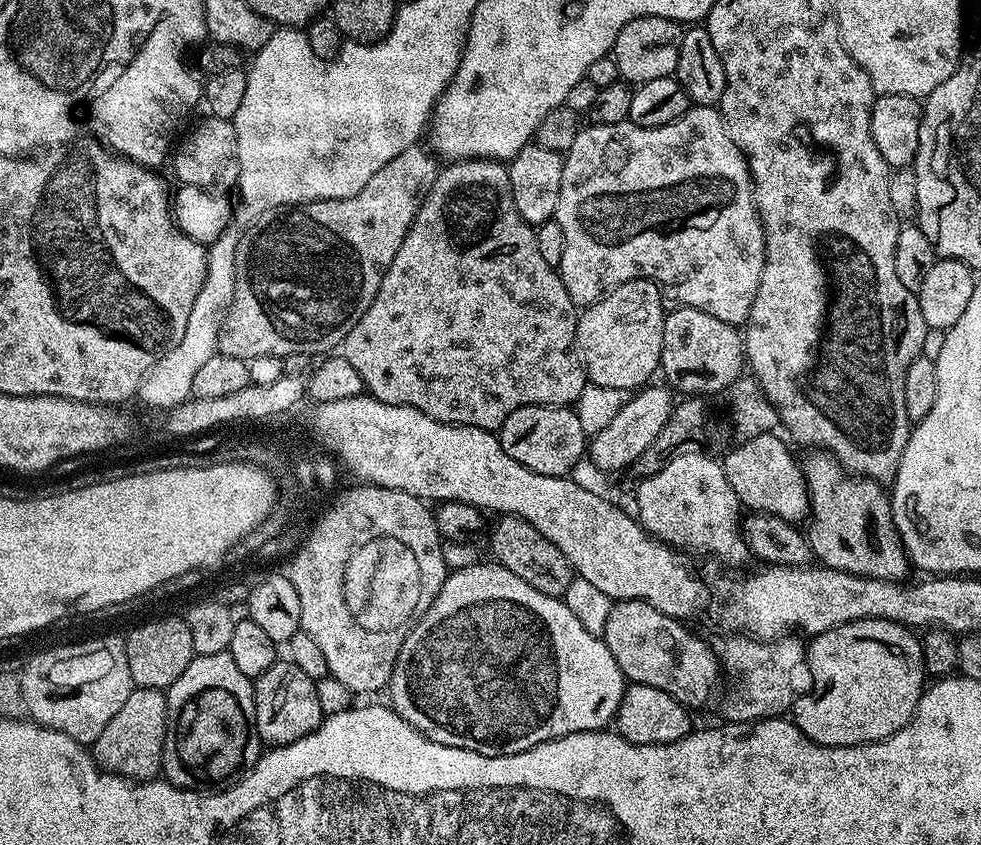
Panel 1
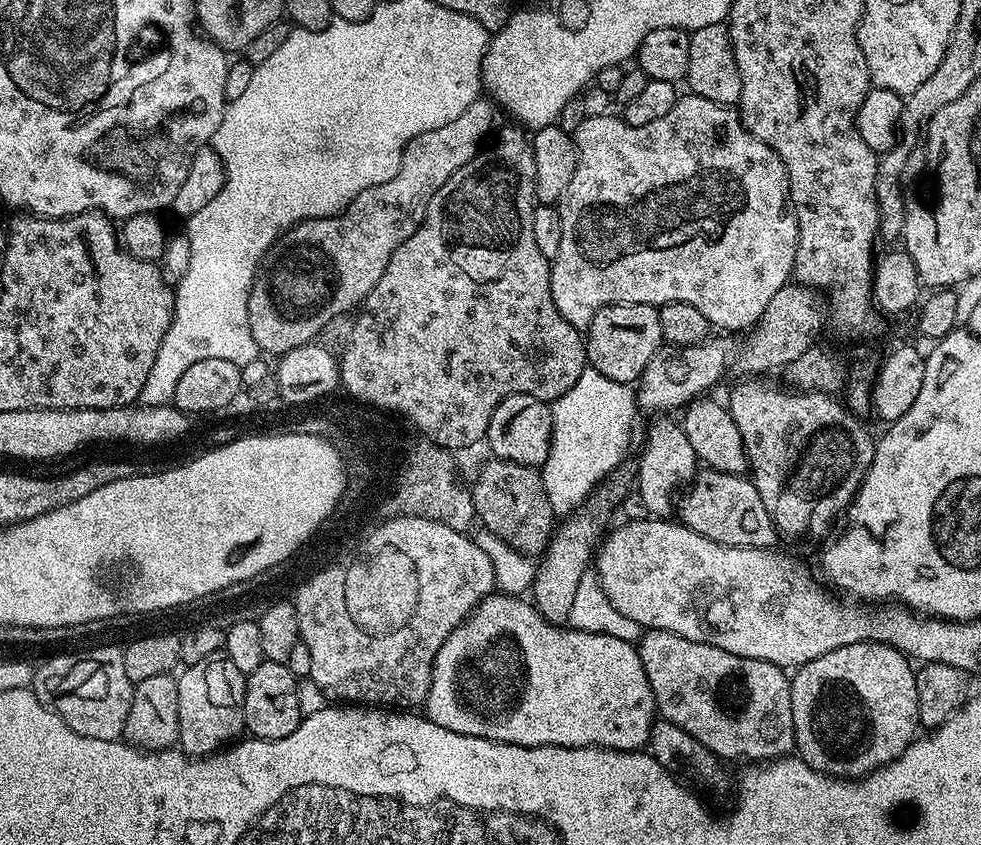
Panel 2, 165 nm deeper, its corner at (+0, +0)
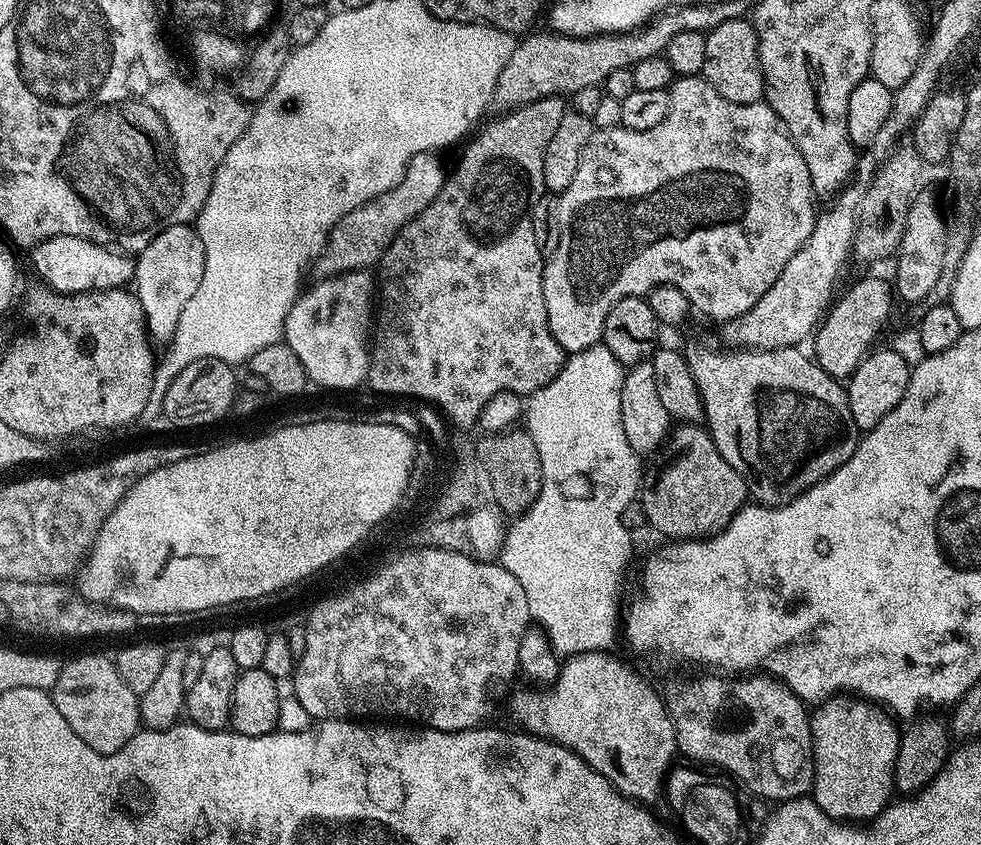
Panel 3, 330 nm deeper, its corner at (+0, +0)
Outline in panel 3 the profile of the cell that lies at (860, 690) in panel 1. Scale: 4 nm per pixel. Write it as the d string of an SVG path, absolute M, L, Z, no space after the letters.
M837 694L811 713L812 779L811 799L830 818L841 822L870 822L887 808L894 796L895 759L900 746L901 729L885 709L851 694Z

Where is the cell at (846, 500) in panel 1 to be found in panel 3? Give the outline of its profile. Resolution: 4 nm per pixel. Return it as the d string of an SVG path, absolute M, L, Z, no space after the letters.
M692 340L683 345L682 351L704 404L704 420L714 446L724 461L738 470L755 503L788 504L852 457L858 443L858 429L850 414L845 385L837 377L828 376L809 353L807 356L800 352L799 347L761 352L720 348Z

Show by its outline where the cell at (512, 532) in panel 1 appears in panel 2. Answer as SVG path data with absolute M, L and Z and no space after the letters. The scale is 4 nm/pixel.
M488 458L476 476L476 485L470 488L475 519L502 542L506 542L523 556L539 557L554 535L552 503L544 489L543 475L537 469Z

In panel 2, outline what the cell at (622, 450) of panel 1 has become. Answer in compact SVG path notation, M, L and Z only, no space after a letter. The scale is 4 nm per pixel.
M712 334L697 344L665 343L646 366L638 381L636 402L641 409L652 414L668 414L671 408L683 409L692 400L703 397L733 363L734 348L728 345L729 337Z

